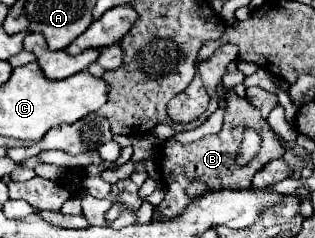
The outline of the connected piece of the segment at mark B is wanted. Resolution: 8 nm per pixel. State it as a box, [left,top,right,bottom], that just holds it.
[154,92,284,222]

